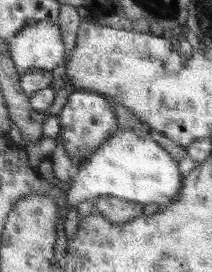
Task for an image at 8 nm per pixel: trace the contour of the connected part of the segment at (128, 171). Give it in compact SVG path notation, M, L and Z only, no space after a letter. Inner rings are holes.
M119 130L108 137L92 157L79 164L66 192L66 205L71 209L85 200L110 195L142 206L157 204L158 210L162 210L178 200L183 186L184 177L178 172L178 162L160 144L156 144L150 134L139 136L131 130Z

